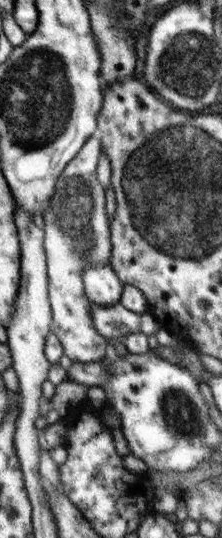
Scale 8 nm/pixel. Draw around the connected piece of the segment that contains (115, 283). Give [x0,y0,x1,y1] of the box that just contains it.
[82,263,123,306]

